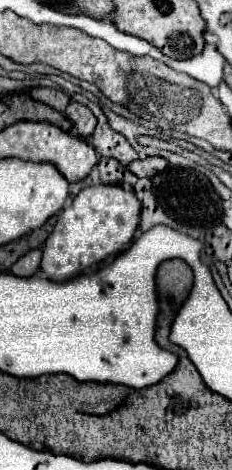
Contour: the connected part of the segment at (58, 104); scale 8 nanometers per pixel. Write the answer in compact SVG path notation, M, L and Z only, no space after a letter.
M32 88L30 98L38 100L38 102L44 102L58 112L64 112L68 102L70 102L70 98L62 90L56 90L56 88Z

